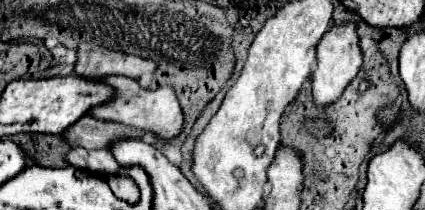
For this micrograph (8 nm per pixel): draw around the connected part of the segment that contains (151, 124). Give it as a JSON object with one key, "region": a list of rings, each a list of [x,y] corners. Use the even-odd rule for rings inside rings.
{"region":[[[108,76],[104,80],[112,88],[116,88],[118,92],[116,92],[116,98],[112,102],[92,110],[92,116],[96,116],[98,120],[120,122],[120,124],[126,124],[126,126],[132,126],[132,128],[140,128],[144,132],[154,132],[156,136],[160,136],[164,140],[172,140],[184,130],[182,108],[178,104],[178,98],[176,98],[176,92],[174,92],[172,86],[164,86],[164,88],[158,88],[158,90],[146,90],[138,82],[134,82],[126,76]]]}

